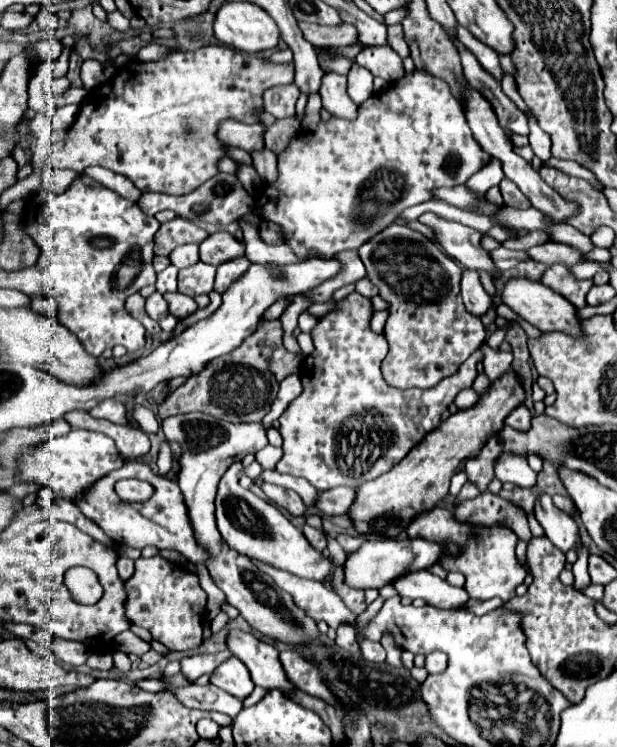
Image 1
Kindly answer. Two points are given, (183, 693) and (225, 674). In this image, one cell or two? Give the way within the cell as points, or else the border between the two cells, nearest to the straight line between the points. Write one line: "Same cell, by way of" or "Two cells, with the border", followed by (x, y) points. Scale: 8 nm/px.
Two cells, with the border (210, 684), (216, 685), (216, 687), (222, 689), (222, 691), (230, 693), (230, 695), (233, 695), (234, 697), (243, 700)

